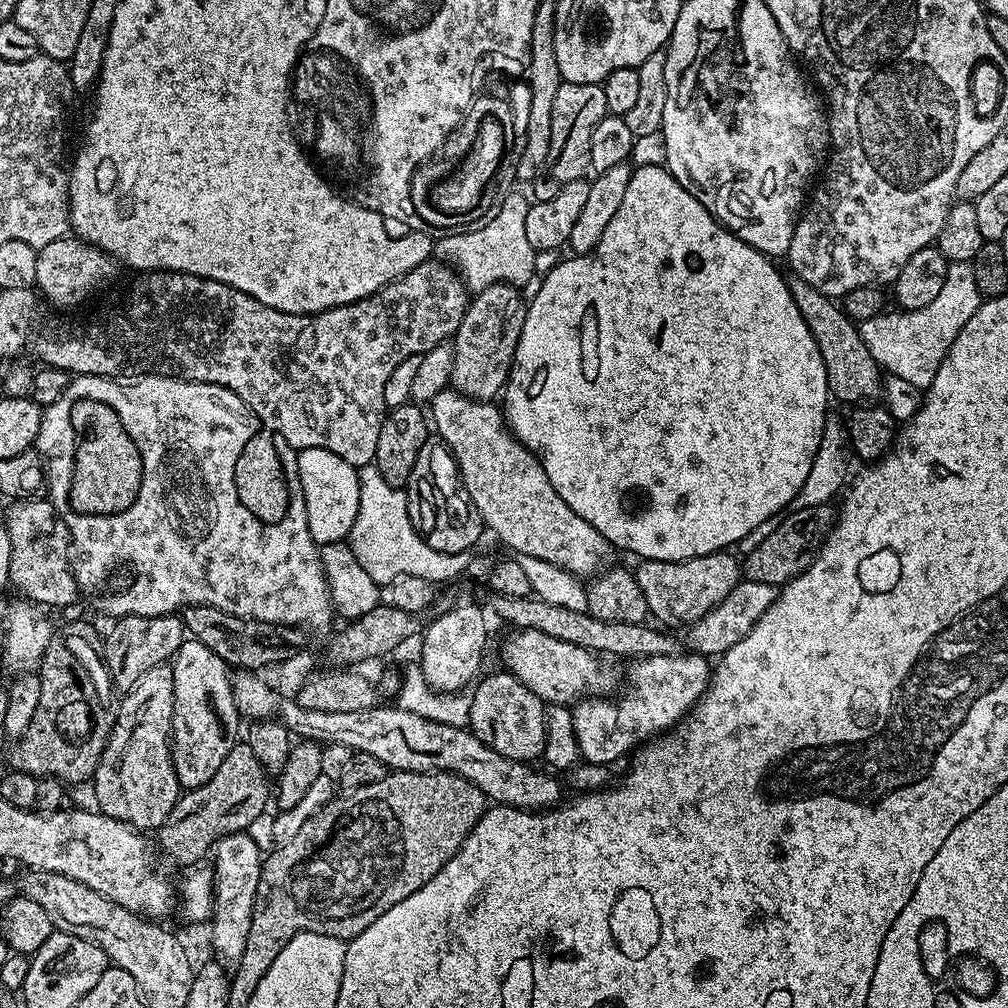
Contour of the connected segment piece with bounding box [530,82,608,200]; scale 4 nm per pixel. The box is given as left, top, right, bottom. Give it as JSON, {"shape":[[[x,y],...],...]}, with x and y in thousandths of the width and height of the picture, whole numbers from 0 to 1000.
{"shape":[[[598,82],[561,83],[554,85],[554,94],[550,96],[548,124],[546,125],[546,149],[542,153],[542,165],[539,171],[527,180],[527,193],[532,198],[550,196],[562,181],[578,179],[585,171],[585,137],[589,134],[589,125],[597,121],[603,111]]]}

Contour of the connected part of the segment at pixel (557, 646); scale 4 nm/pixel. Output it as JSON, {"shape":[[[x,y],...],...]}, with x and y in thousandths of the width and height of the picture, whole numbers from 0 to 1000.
{"shape":[[[518,623],[507,628],[509,631],[500,639],[499,662],[514,673],[541,699],[570,699],[580,692],[603,692],[608,689],[611,678],[617,671],[606,663],[598,650],[586,647],[584,643],[558,637],[558,633],[546,633],[538,625]]]}

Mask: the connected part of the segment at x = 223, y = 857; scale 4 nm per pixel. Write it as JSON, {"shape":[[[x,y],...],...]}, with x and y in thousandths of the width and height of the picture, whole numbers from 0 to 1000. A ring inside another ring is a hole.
{"shape":[[[245,824],[230,825],[220,829],[212,838],[214,854],[208,857],[212,870],[212,899],[210,900],[210,940],[219,948],[219,953],[237,952],[244,938],[244,931],[248,927],[248,911],[254,894],[254,884],[258,874],[258,859],[260,844],[254,838],[254,833]]]}

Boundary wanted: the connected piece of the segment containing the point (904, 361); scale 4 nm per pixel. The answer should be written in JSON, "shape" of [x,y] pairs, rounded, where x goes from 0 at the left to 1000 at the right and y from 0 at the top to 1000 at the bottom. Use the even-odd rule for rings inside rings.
{"shape":[[[961,259],[943,260],[938,268],[935,288],[915,308],[898,310],[896,308],[878,308],[872,313],[852,318],[851,324],[855,339],[859,339],[859,347],[882,373],[896,375],[903,383],[914,387],[929,378],[931,363],[937,361],[938,351],[946,343],[946,335],[954,331],[954,327],[968,313],[974,305],[974,295],[970,288],[970,280],[966,280],[966,268]]]}

